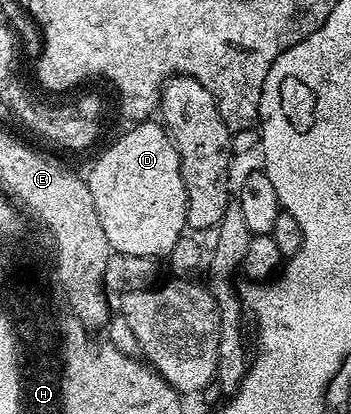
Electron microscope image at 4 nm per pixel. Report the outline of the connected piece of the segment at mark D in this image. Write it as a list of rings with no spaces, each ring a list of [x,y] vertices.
[[[151,126],[133,131],[100,159],[93,178],[99,190],[106,188],[110,201],[106,213],[109,221],[103,232],[108,243],[116,240],[128,254],[155,257],[167,256],[174,249],[186,231],[188,194],[180,172],[180,154],[167,131],[162,133]]]

